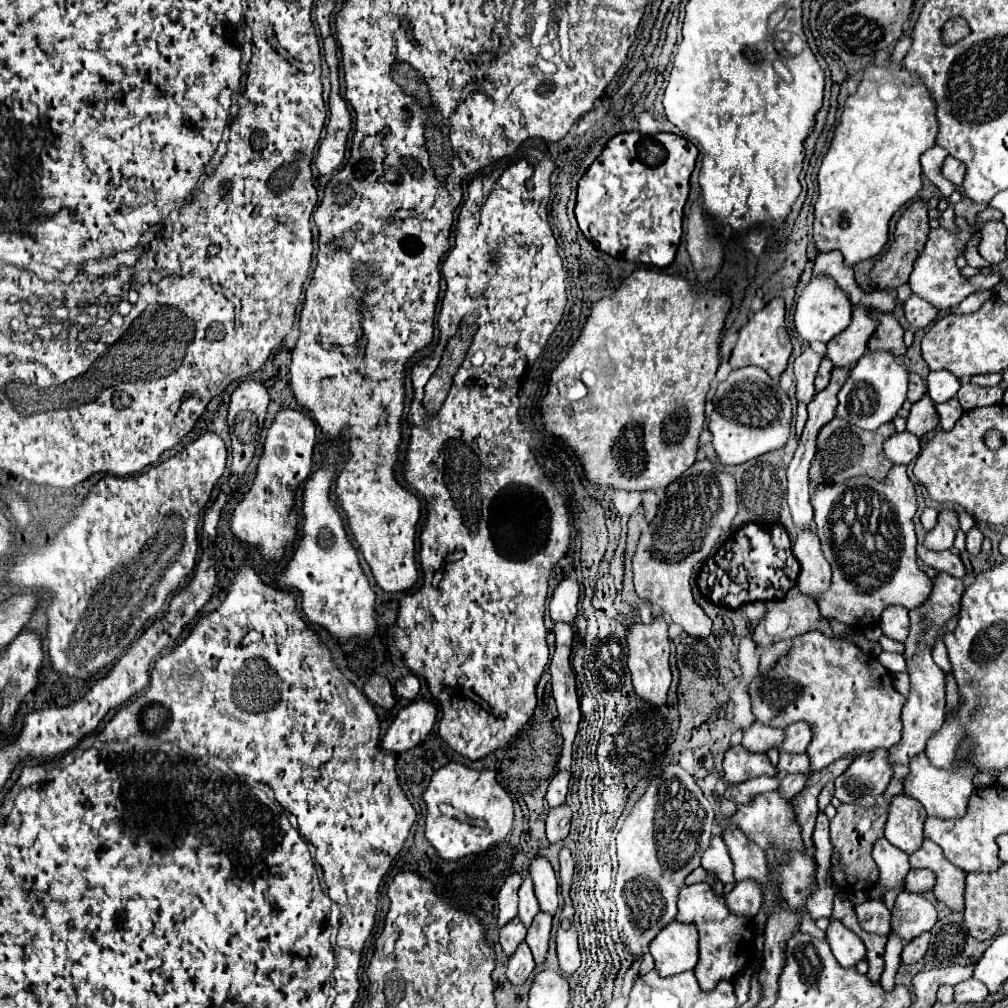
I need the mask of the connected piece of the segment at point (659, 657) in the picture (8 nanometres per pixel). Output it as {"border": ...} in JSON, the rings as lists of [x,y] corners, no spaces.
{"border":[[[657,615],[651,623],[635,623],[627,631],[627,647],[629,647],[629,659],[627,667],[631,671],[635,693],[657,707],[661,707],[667,701],[667,691],[671,685],[671,671],[669,671],[669,639],[667,639],[667,621],[663,615]]]}

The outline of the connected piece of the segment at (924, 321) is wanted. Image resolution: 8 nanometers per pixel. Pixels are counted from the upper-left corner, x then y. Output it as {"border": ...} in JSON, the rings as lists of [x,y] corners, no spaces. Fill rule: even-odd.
{"border":[[[911,295],[911,297],[903,303],[903,309],[905,309],[905,319],[907,319],[909,325],[913,325],[915,329],[923,329],[923,327],[931,325],[933,319],[937,317],[937,309],[931,307],[927,301],[923,301],[923,299],[917,297],[917,295]]]}

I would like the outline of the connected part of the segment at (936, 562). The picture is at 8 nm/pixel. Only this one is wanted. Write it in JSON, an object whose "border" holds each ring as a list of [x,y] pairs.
{"border":[[[923,545],[917,547],[917,555],[933,569],[937,571],[945,571],[957,579],[963,579],[965,577],[965,565],[961,561],[959,555],[951,553],[951,551],[943,551],[943,553],[931,553],[929,549],[925,549]]]}

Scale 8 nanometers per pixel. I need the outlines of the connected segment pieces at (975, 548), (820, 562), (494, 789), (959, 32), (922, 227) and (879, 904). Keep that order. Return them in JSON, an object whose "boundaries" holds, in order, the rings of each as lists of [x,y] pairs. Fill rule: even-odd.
{"boundaries":[[[[973,527],[973,529],[967,533],[967,551],[969,551],[971,555],[979,555],[979,553],[981,553],[983,539],[985,539],[985,535],[981,533],[981,529],[979,529],[979,527]]],[[[803,529],[797,533],[793,555],[801,563],[797,589],[807,595],[825,593],[831,585],[831,567],[823,557],[821,541],[813,529]]],[[[449,763],[435,771],[423,793],[427,803],[425,837],[445,861],[457,861],[471,853],[483,853],[503,841],[513,821],[513,801],[497,783],[493,771],[473,771],[461,763]]],[[[961,17],[949,19],[947,25],[943,27],[943,41],[945,43],[955,43],[967,35],[969,35],[969,27],[967,27],[965,19],[961,19]]],[[[917,199],[911,203],[911,207],[905,209],[905,213],[901,215],[901,219],[897,221],[895,227],[895,239],[889,247],[889,251],[883,255],[883,259],[879,259],[873,267],[873,271],[869,273],[871,281],[879,287],[879,289],[891,289],[893,285],[903,285],[909,281],[909,275],[913,271],[913,261],[917,259],[917,255],[923,251],[923,245],[927,241],[927,233],[929,233],[929,217],[927,217],[927,201],[925,199]]],[[[867,899],[865,903],[855,905],[855,913],[859,917],[859,925],[867,933],[885,935],[885,937],[891,933],[891,913],[887,911],[883,901]]]]}

